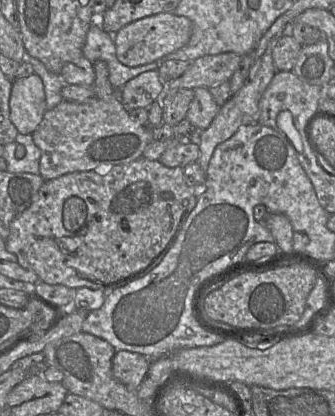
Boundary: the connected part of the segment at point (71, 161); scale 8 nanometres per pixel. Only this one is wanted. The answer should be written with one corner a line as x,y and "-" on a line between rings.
104,61
93,63
95,79
94,96
87,102
61,101
47,109
31,134
40,150
39,175
46,181
59,176
92,170
106,170
130,163
142,157
152,139
149,126
134,121
118,98
117,90
109,81
109,71

